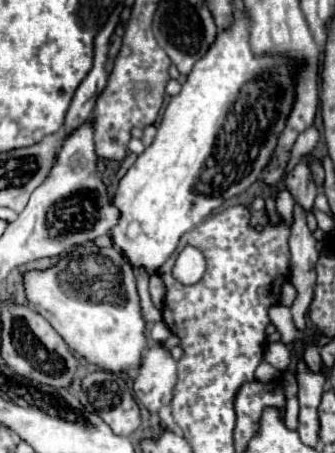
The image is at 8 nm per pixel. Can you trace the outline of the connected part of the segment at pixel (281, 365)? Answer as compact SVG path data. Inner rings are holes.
M283 341L269 343L265 349L265 361L271 363L273 367L277 367L279 371L287 371L287 367L291 363L291 347Z

